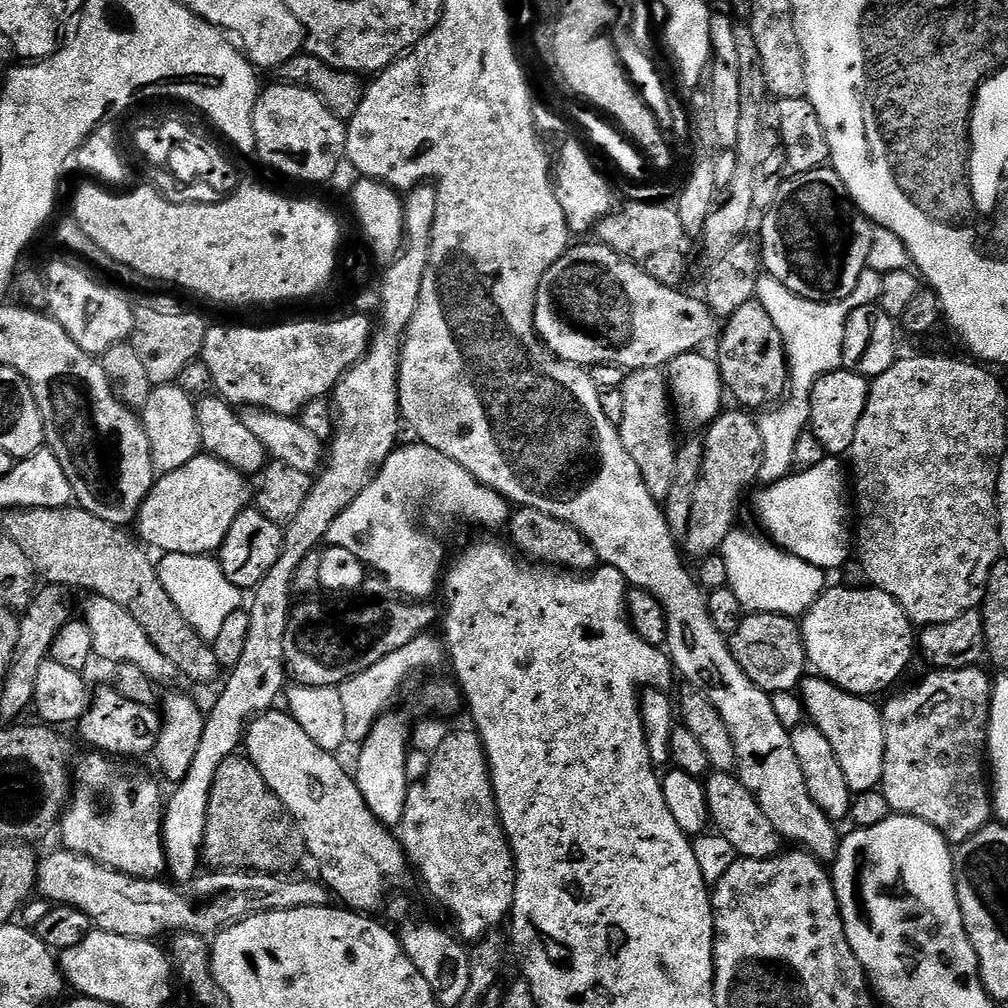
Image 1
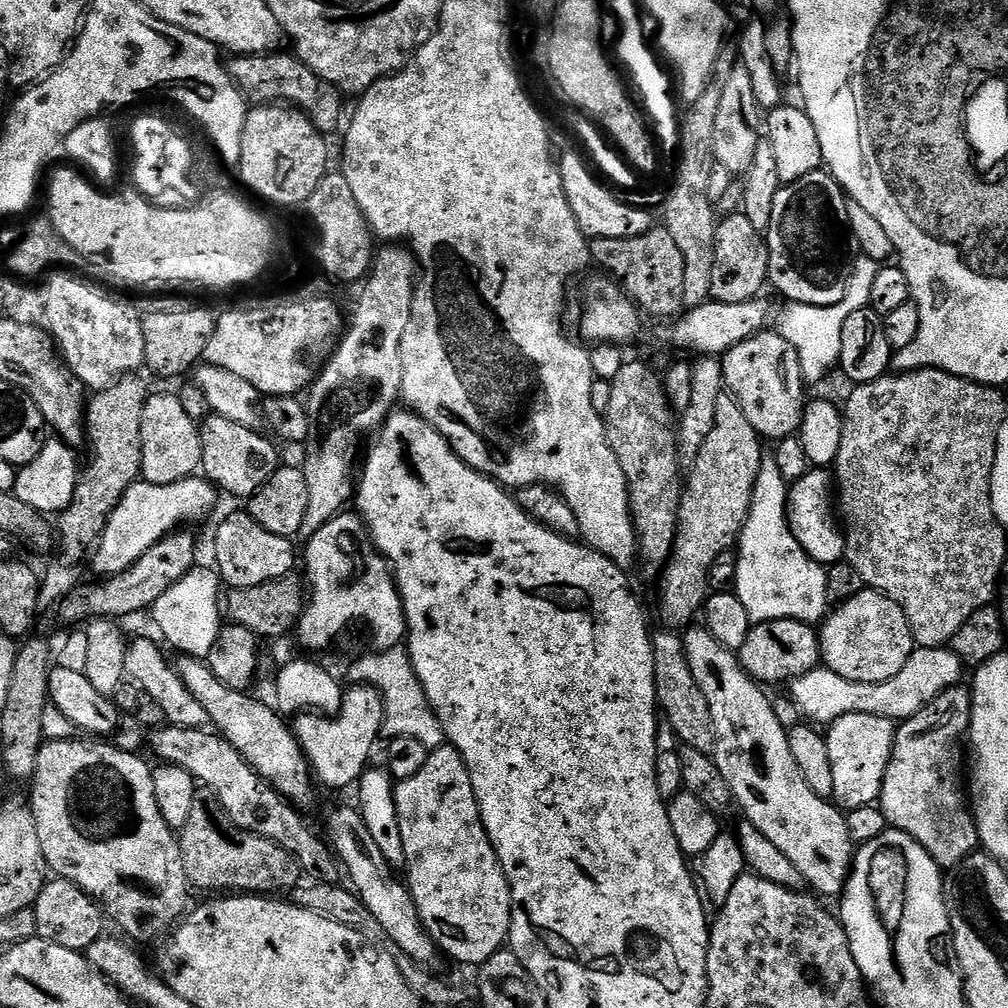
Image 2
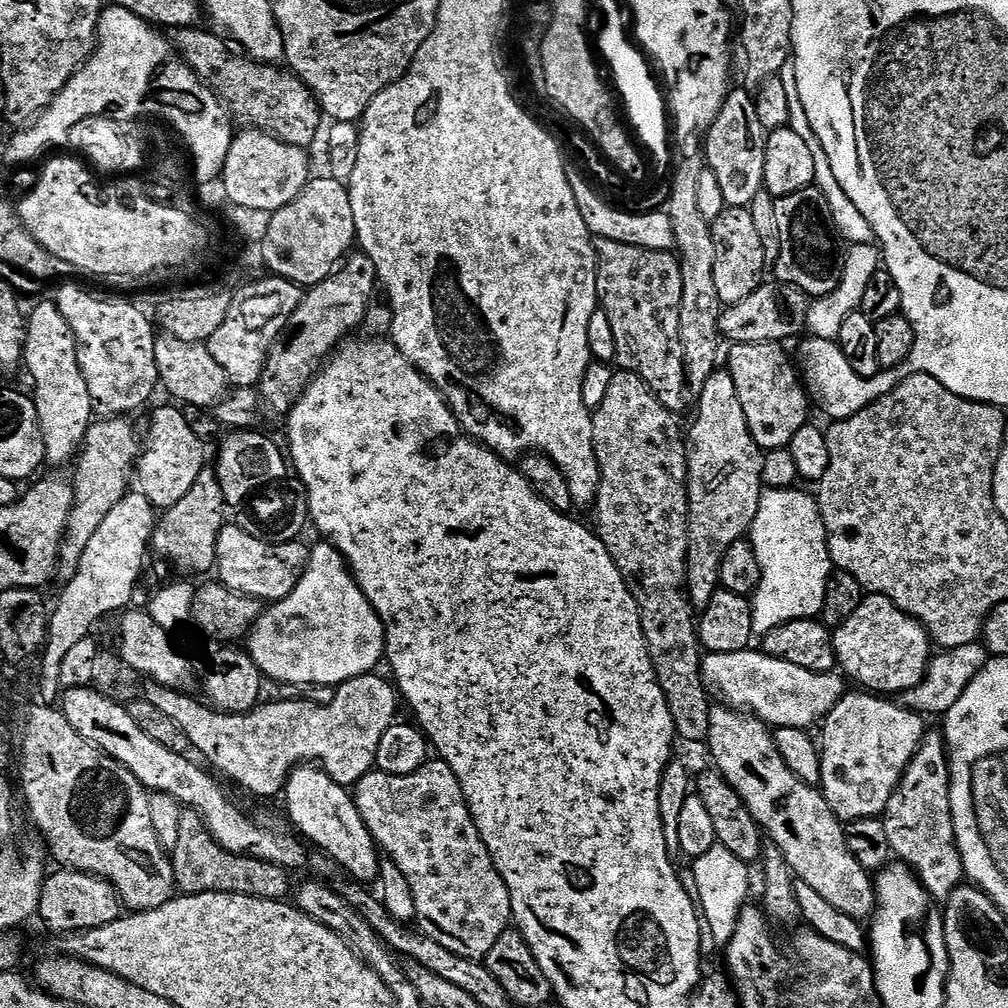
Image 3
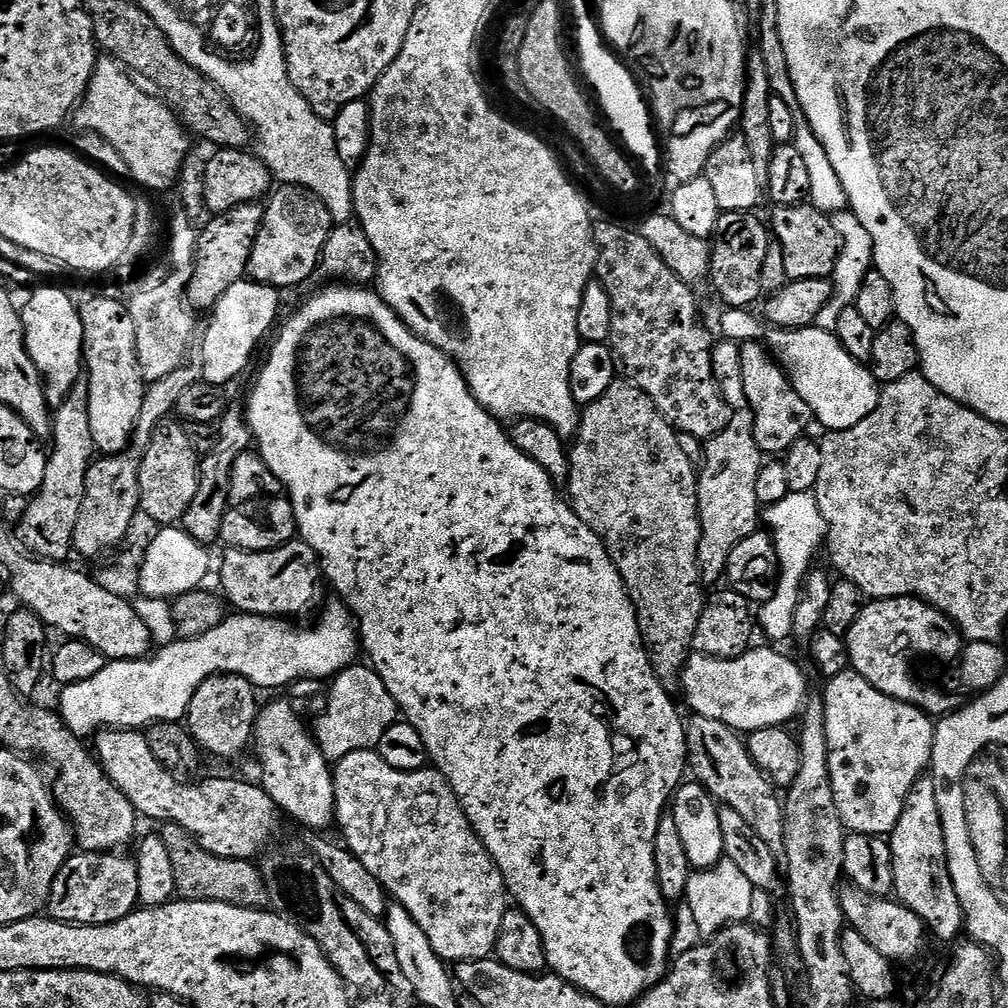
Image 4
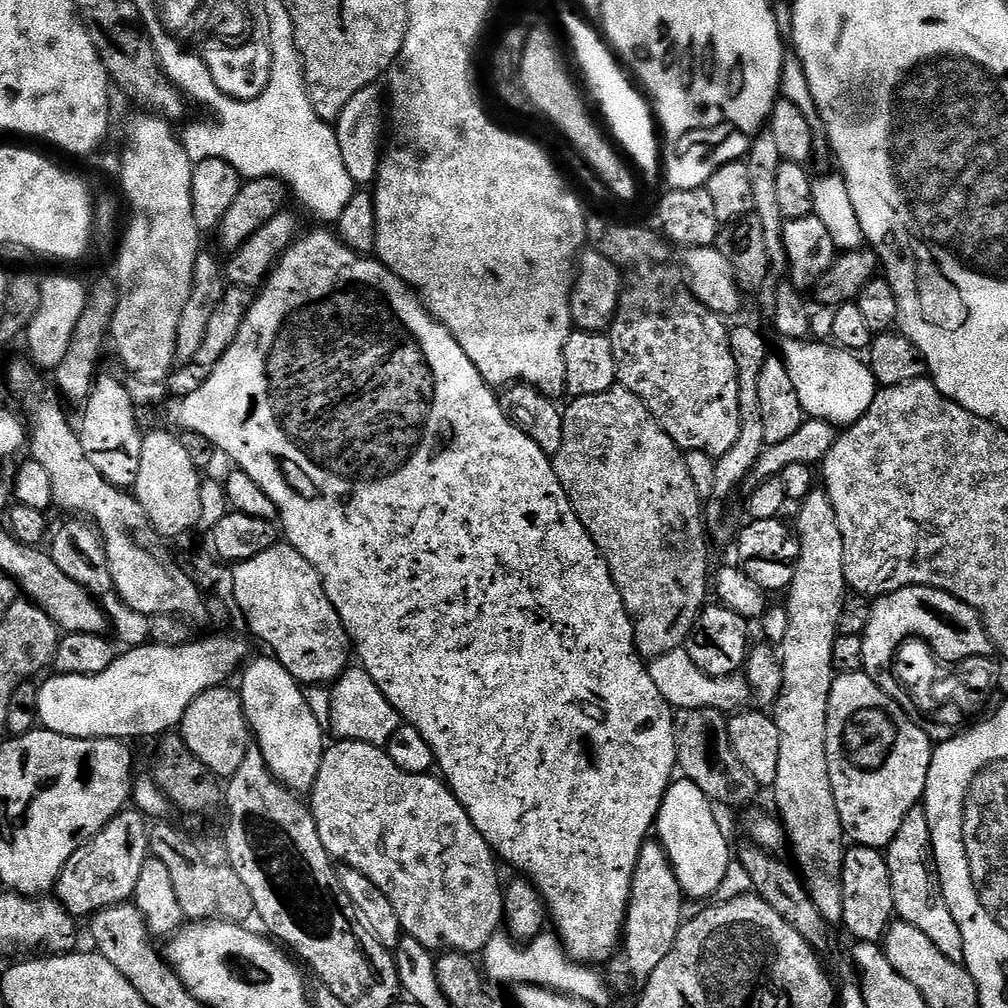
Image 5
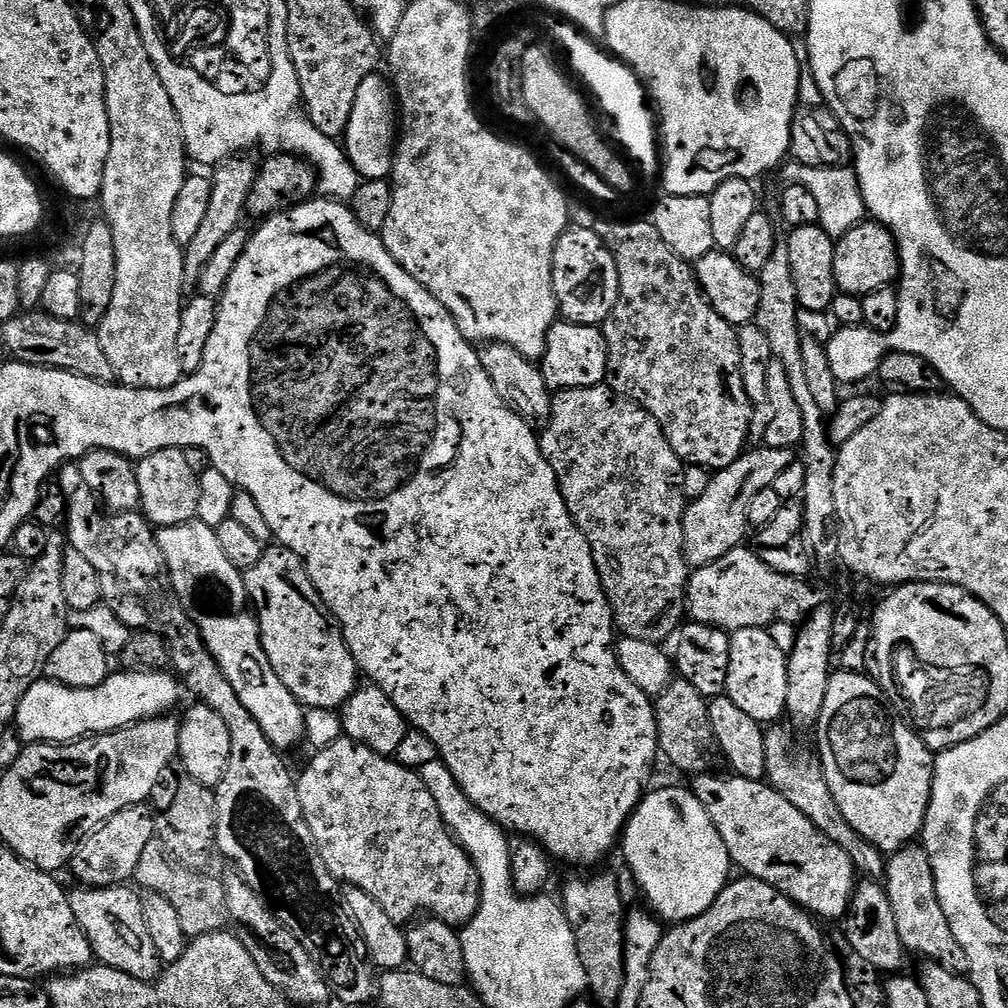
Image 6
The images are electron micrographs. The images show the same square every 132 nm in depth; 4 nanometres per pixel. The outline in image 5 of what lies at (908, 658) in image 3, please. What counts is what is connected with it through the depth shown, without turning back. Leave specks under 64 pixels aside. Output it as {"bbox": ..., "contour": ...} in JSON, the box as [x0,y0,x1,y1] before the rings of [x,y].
{"bbox":[862,588,994,697],"contour":[[[903,588],[889,592],[873,603],[863,634],[862,658],[863,671],[890,697],[894,696],[894,686],[899,683],[896,672],[890,669],[892,651],[895,651],[897,642],[909,640],[915,635],[925,636],[933,644],[933,649],[944,656],[944,660],[952,660],[957,665],[975,656],[993,655],[994,652],[993,642],[980,621],[980,615],[966,606],[966,602],[937,588]]]}

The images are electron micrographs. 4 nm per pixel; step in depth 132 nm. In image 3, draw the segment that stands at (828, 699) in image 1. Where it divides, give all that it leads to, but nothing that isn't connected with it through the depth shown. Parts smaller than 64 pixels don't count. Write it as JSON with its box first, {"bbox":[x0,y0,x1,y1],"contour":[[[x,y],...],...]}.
{"bbox":[819,690,926,821],"contour":[[[864,690],[849,691],[830,709],[822,721],[824,728],[824,744],[820,748],[820,775],[819,787],[824,793],[830,810],[840,821],[870,820],[883,817],[888,809],[890,798],[900,784],[908,764],[914,758],[918,746],[924,740],[926,731],[925,717],[919,712],[912,712],[905,708],[903,703],[885,698],[880,694],[869,694]]]}

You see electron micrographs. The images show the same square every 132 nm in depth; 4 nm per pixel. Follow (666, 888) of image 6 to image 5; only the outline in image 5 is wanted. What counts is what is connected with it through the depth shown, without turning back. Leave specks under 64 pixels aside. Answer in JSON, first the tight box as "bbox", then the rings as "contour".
{"bbox":[654,778,734,902],"contour":[[[676,778],[664,795],[660,813],[656,816],[654,832],[658,843],[672,863],[680,889],[692,902],[699,902],[698,900],[704,900],[707,896],[715,897],[726,878],[727,868],[734,861],[733,849],[732,852],[728,849],[728,840],[716,821],[715,810],[717,811],[713,801],[702,794],[702,790],[694,786],[694,782]]]}

